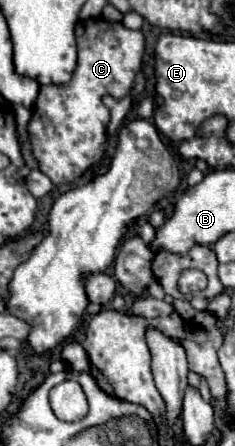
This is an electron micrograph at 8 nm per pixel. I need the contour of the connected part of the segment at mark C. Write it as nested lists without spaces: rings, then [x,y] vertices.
[[[104,18],[80,20],[76,24],[76,42],[78,66],[72,80],[64,86],[40,86],[28,126],[40,170],[54,186],[80,178],[104,156],[104,132],[110,122],[110,110],[104,106],[102,96],[126,96],[134,86],[134,76],[140,70],[144,54],[144,36],[140,30],[128,30],[120,22],[108,22]]]

